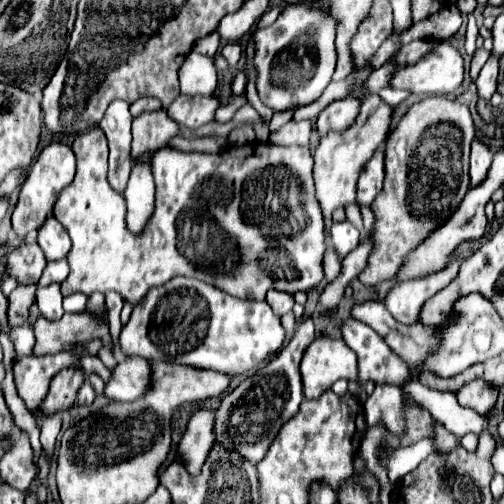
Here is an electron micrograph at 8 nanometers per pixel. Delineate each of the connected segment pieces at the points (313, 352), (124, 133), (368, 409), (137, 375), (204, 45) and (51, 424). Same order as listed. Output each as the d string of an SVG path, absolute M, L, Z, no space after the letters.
M316 338L304 352L302 362L300 362L300 374L302 374L302 392L304 398L316 398L324 390L328 390L336 380L346 378L346 380L358 382L356 354L342 342L342 340L328 340L328 338Z
M114 100L104 118L100 120L100 128L104 130L110 146L110 160L108 160L108 182L116 192L124 192L130 168L132 168L132 156L130 156L130 122L132 114L128 110L128 102Z
M380 384L374 388L372 396L364 402L366 424L374 426L382 420L392 434L400 434L404 428L404 412L402 412L402 390L390 384Z
M122 358L112 368L112 376L104 388L104 396L108 400L132 402L148 392L148 384L150 372L144 358Z
M212 32L208 36L198 39L194 44L194 50L198 53L213 58L220 46L221 38L218 33Z
M58 412L44 416L44 420L42 420L40 442L42 442L42 448L46 450L48 456L52 456L52 452L54 452L54 444L56 444L56 436L60 432L60 426L62 426L62 416Z

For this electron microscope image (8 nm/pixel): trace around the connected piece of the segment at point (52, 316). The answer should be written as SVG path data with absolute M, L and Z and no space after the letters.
M50 284L46 288L38 288L36 304L46 320L60 320L64 314L60 284Z

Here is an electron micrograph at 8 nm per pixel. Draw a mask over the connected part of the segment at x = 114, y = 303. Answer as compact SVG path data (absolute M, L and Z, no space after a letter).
M108 292L106 294L106 310L108 310L108 318L110 318L110 332L114 338L118 338L120 334L120 310L122 310L122 296L118 292Z

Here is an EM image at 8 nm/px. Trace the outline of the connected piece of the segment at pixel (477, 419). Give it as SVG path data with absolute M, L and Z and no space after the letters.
M418 380L408 382L408 386L404 386L404 390L416 402L424 404L426 410L432 414L432 418L458 438L462 438L468 432L480 434L480 430L484 426L488 426L486 418L480 416L476 410L460 406L456 400L456 394L452 394L452 392L440 392L440 390L426 388Z

